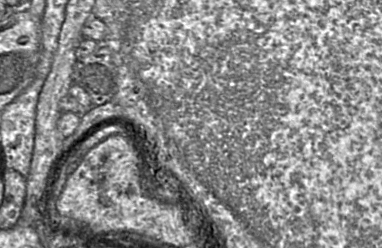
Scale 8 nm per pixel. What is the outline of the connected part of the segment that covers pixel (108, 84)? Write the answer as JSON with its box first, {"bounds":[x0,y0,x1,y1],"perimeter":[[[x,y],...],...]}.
{"bounds":[72,41,117,106],"perimeter":[[[98,41],[93,53],[77,59],[72,80],[83,87],[94,106],[112,99],[117,89],[117,66],[113,51],[104,41]]]}

